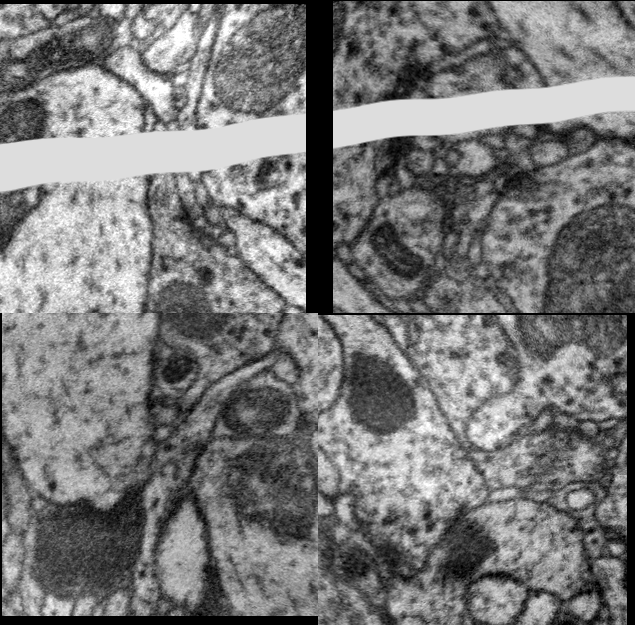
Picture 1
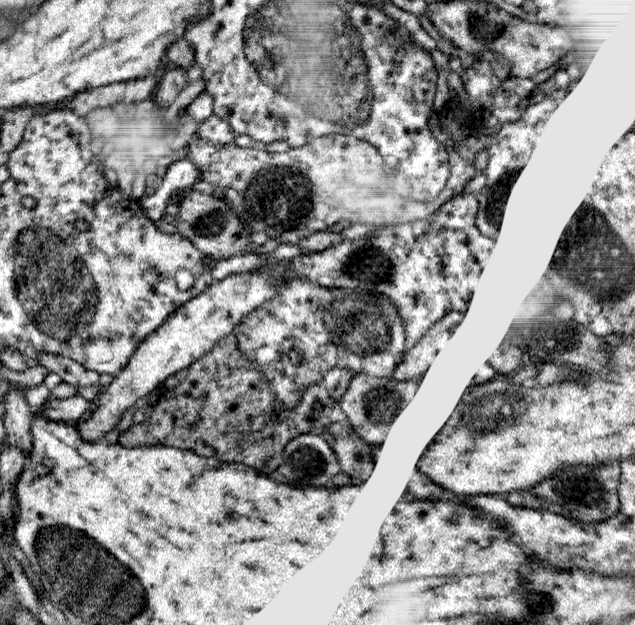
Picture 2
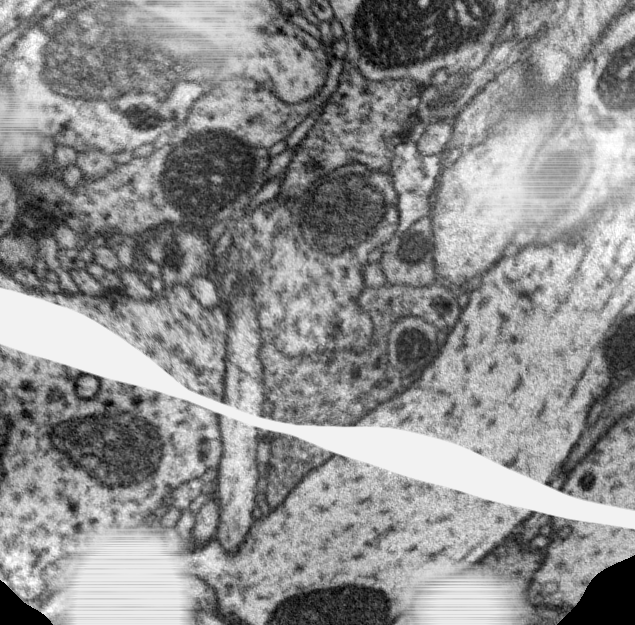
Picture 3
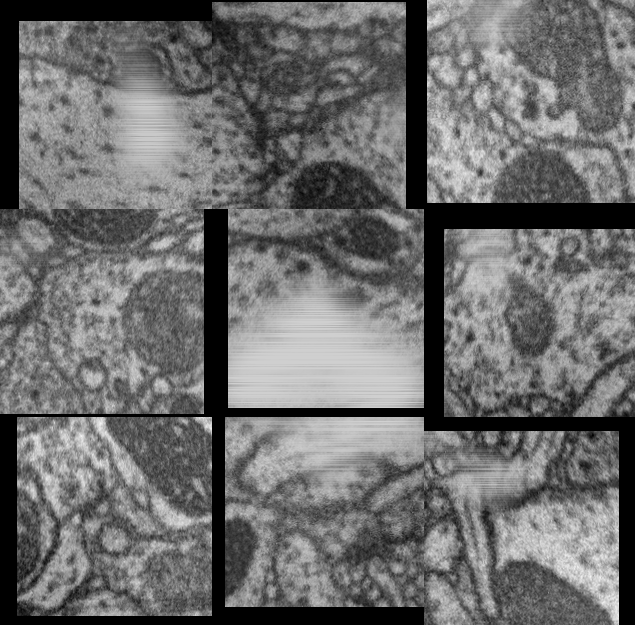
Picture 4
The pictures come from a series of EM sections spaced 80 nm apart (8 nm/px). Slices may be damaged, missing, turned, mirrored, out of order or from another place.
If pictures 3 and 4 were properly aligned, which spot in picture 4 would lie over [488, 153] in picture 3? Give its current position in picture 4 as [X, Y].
[128, 601]

